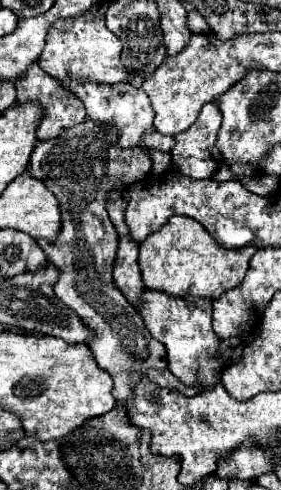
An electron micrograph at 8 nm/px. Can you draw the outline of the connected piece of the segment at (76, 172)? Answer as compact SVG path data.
M90 119L66 129L56 139L38 141L30 159L30 173L58 197L62 213L58 241L50 243L36 239L36 243L60 269L56 297L70 305L70 309L96 331L96 337L88 347L94 353L98 367L114 379L114 397L118 403L132 395L130 383L138 375L148 375L154 383L180 383L168 369L164 345L150 335L140 313L112 281L118 237L106 213L106 193L118 183L132 185L142 181L150 171L152 161L148 161L146 153L140 149L118 147L118 129L114 125L102 125Z

